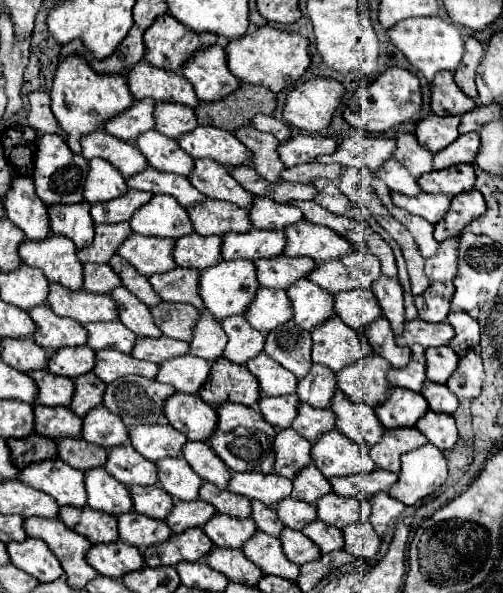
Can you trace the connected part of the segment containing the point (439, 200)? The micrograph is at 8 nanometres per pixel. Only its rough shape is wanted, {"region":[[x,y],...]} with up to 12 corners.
{"region":[[392,192],[396,206],[436,224],[450,208],[450,196],[404,196]]}

